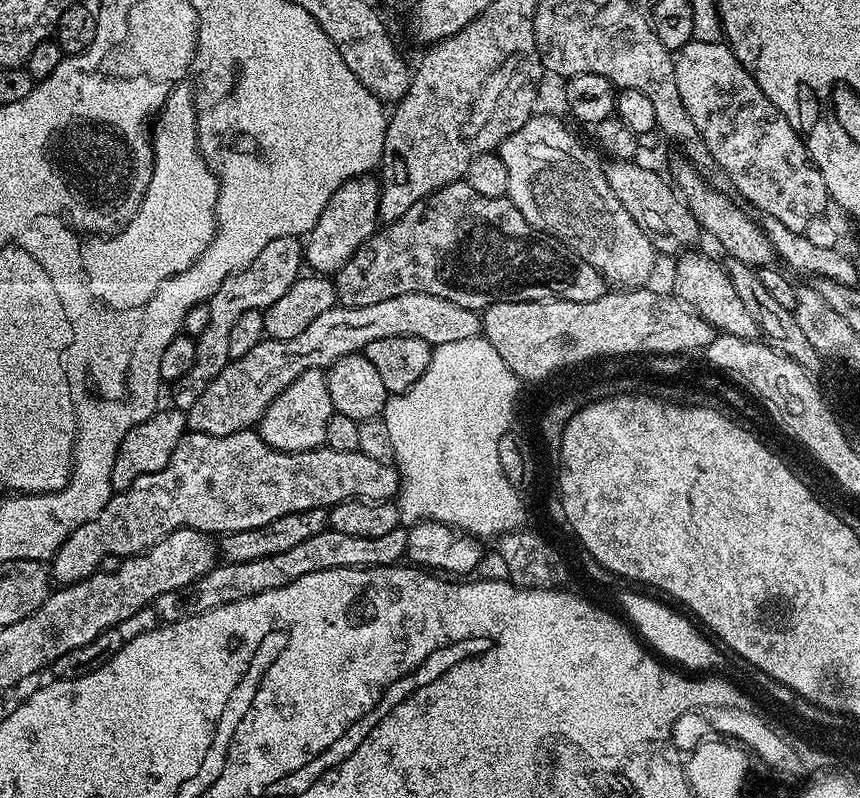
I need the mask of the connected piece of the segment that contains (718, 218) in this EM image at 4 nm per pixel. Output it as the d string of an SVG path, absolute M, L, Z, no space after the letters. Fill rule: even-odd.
M683 163L673 166L673 177L671 176L671 179L674 181L675 187L678 189L684 203L694 214L696 221L700 223L701 229L707 235L709 232L725 248L725 253L728 256L738 258L738 262L746 262L753 266L771 265L774 260L774 249L763 227L757 221L755 224L730 197L723 196L716 188L711 188L700 177L703 175L691 163Z

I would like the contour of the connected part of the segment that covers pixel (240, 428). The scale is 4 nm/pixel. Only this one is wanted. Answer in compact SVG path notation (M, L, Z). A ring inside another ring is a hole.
M411 292L398 294L398 298L386 298L386 302L374 302L374 306L358 306L357 308L337 306L326 310L326 314L314 318L314 322L310 322L310 326L306 326L306 330L298 334L298 338L289 340L265 338L261 344L254 346L254 350L250 350L250 354L242 354L242 358L229 360L222 374L218 374L218 378L214 378L214 382L210 382L206 390L202 390L202 398L198 398L194 406L190 406L190 410L186 413L188 428L211 436L249 431L253 426L259 425L260 418L270 406L270 402L274 402L274 398L278 398L278 394L282 394L282 390L286 390L286 386L290 386L294 378L298 378L311 368L327 370L331 368L335 360L343 356L349 356L355 352L363 353L365 346L370 342L378 342L378 338L413 336L422 338L426 343L435 346L446 342L459 342L462 338L474 338L481 335L481 332L482 316L477 309L454 306L454 302L446 302L446 298L438 298L434 294Z

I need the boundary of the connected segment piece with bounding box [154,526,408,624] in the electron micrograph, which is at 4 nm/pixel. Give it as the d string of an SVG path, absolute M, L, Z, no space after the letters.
M404 526L390 530L390 534L381 534L379 538L358 538L354 534L338 534L325 530L306 538L306 542L301 542L299 546L294 546L282 554L254 558L254 562L217 563L216 567L211 568L204 577L186 590L158 594L154 609L156 608L163 623L173 624L182 618L197 616L206 610L214 610L218 606L226 606L242 598L250 598L266 590L278 590L278 586L286 586L294 582L294 578L302 578L302 574L314 574L318 570L335 568L373 568L399 564L405 559L407 550L408 528Z

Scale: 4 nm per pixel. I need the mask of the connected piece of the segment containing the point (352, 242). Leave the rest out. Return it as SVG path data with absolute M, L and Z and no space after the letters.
M371 175L355 176L352 180L347 180L340 186L335 194L330 198L326 210L322 210L322 218L314 226L314 230L309 232L306 243L303 245L303 263L308 264L313 273L316 274L335 274L350 262L352 257L362 245L367 244L378 231L378 221L380 220L380 182L379 179Z

